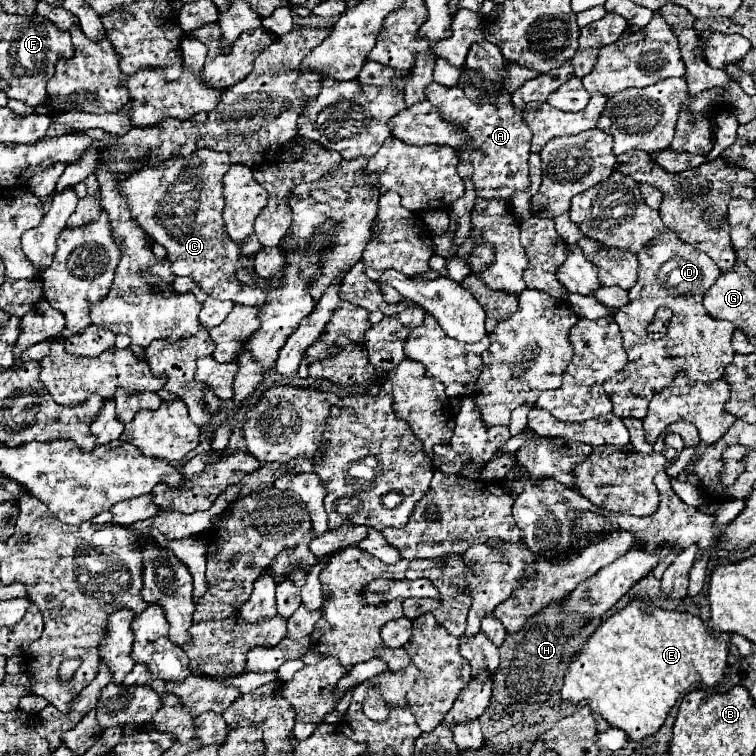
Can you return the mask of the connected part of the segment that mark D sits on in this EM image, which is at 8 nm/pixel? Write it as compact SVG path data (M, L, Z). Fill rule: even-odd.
M666 229L664 235L656 237L638 253L638 261L638 283L628 291L630 303L614 313L614 321L622 329L628 363L604 383L604 391L614 403L614 415L644 419L654 393L670 385L678 369L684 369L694 381L716 381L724 375L724 369L734 357L734 325L730 325L730 321L714 321L706 315L702 297L720 277L720 269L706 253L686 245L678 233ZM660 305L668 305L674 315L668 335L654 341L646 335L646 325L652 321Z

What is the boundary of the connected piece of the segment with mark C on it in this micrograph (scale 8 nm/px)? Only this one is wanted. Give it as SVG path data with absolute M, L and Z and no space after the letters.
M198 149L190 157L170 157L166 165L154 165L154 169L144 167L134 173L128 181L122 183L122 193L128 197L128 205L132 217L140 223L140 227L150 235L156 243L166 247L168 257L172 261L174 275L192 277L210 297L214 299L230 299L242 305L262 307L266 301L266 281L254 273L254 285L242 285L234 273L238 267L240 249L232 243L232 239L224 233L224 197L222 197L222 177L230 169L228 153L218 153L212 149Z

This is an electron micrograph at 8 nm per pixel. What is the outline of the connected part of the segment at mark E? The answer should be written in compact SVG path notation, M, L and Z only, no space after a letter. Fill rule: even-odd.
M632 599L612 617L602 621L596 631L586 639L582 649L572 655L568 671L564 675L564 685L560 689L562 699L570 703L588 701L602 715L610 727L618 727L626 731L632 741L640 741L648 735L654 735L668 711L674 707L676 699L690 689L692 685L706 685L712 687L722 681L728 657L728 643L730 635L722 633L720 637L712 637L702 623L700 617L692 613L678 613L658 607L652 599Z

